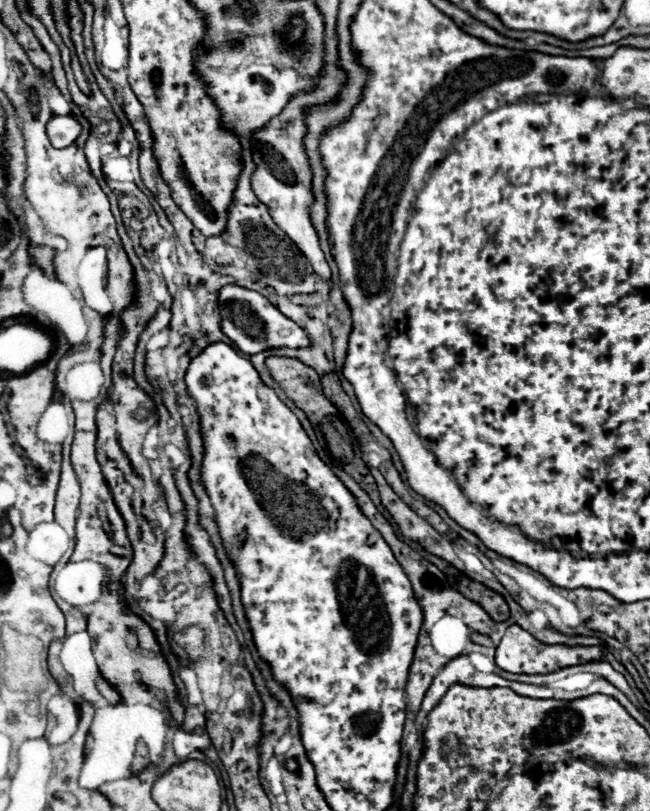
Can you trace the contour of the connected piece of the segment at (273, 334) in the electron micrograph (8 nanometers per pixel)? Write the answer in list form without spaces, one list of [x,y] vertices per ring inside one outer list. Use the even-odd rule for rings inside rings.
[[[226,284],[218,292],[218,308],[220,308],[220,330],[244,354],[258,354],[262,350],[282,348],[282,346],[304,348],[310,344],[304,330],[296,322],[280,314],[280,310],[272,306],[270,300],[256,290],[240,288],[236,284]]]

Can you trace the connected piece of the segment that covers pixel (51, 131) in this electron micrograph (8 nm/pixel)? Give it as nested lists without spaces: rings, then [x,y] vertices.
[[[52,116],[46,132],[54,148],[66,148],[78,138],[80,124],[72,116]]]

